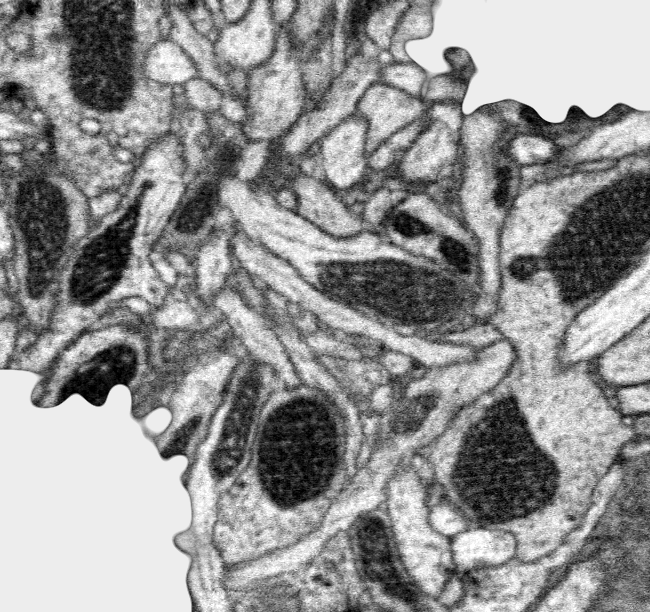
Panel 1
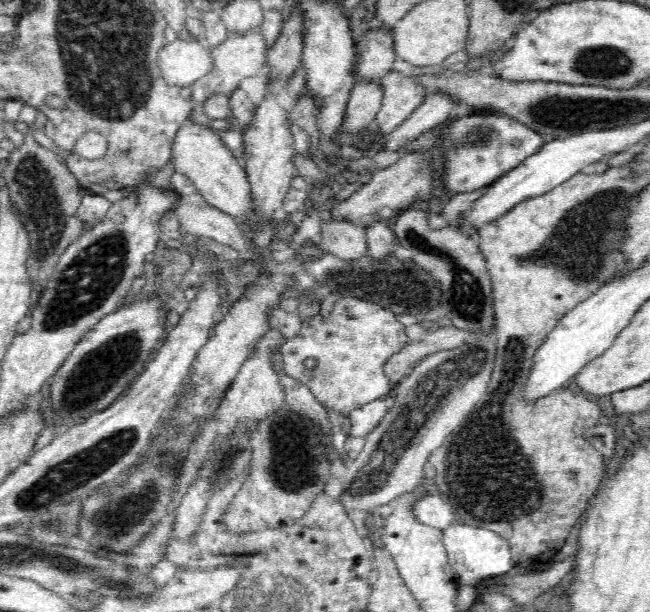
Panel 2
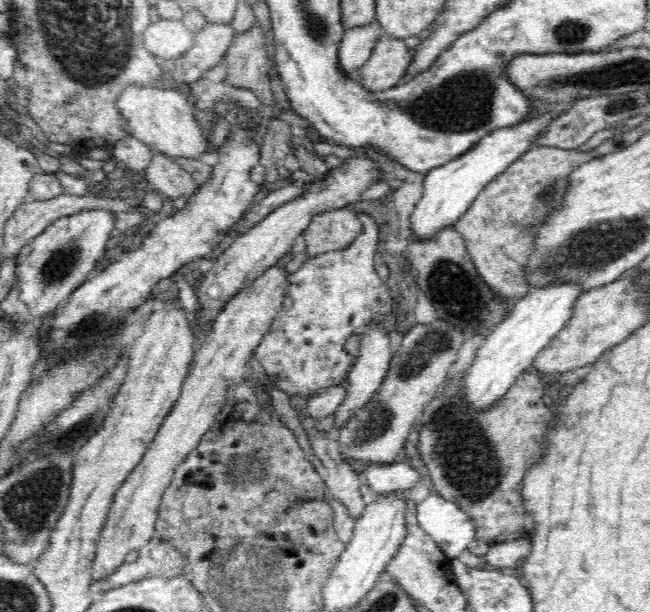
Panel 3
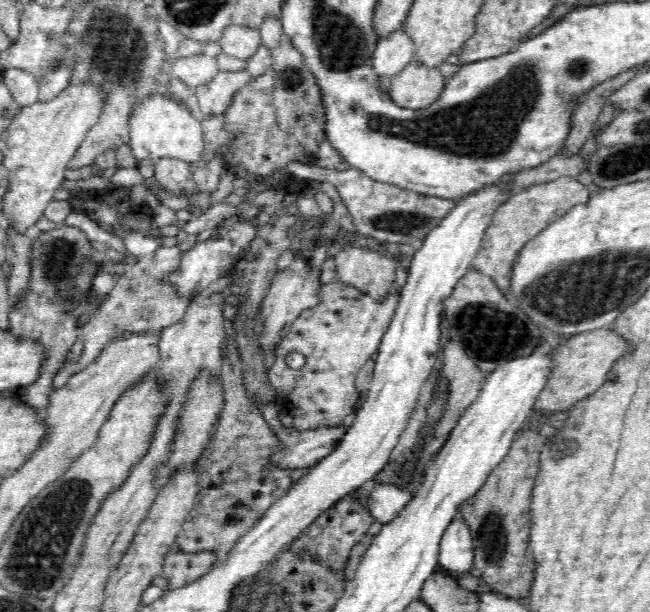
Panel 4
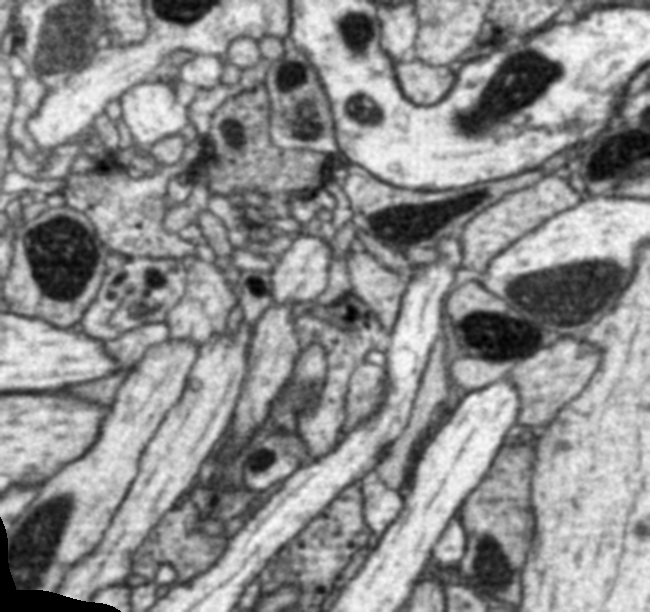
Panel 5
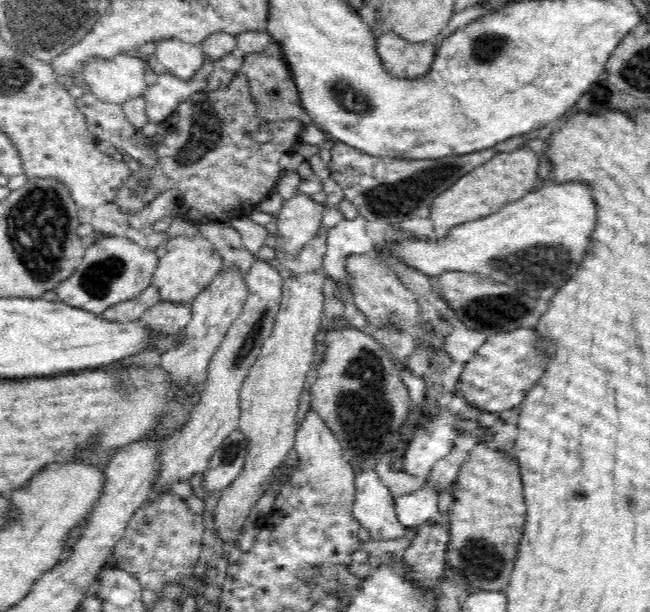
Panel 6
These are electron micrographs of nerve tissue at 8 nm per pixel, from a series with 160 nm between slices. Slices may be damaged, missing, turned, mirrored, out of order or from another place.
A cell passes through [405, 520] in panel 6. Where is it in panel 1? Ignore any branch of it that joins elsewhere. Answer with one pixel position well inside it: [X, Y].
[476, 547]

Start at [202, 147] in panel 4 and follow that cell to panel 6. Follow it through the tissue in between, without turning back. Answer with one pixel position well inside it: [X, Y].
[114, 79]

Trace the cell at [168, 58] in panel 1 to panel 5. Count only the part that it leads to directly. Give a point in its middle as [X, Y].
[206, 71]

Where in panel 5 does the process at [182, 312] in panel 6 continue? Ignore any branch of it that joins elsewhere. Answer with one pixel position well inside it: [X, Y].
[63, 525]

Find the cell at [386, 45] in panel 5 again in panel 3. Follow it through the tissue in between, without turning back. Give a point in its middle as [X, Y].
[358, 45]

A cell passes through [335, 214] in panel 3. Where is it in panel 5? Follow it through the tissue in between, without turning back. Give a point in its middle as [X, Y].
[380, 289]

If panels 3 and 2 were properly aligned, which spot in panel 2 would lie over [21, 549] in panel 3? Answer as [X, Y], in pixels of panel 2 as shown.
[41, 575]

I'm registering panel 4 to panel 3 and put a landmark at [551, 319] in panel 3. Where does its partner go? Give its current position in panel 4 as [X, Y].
[572, 348]

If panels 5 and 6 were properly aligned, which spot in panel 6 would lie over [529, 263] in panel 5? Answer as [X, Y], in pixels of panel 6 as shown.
[509, 236]

